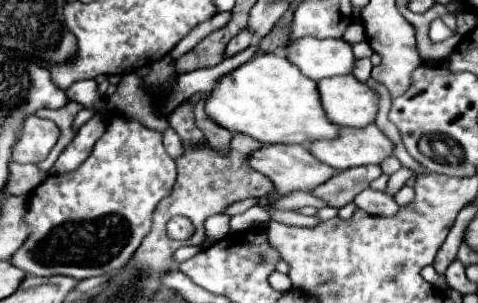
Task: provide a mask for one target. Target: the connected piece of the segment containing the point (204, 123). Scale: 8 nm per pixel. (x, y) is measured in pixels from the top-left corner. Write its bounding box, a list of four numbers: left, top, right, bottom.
[194,94,232,150]

